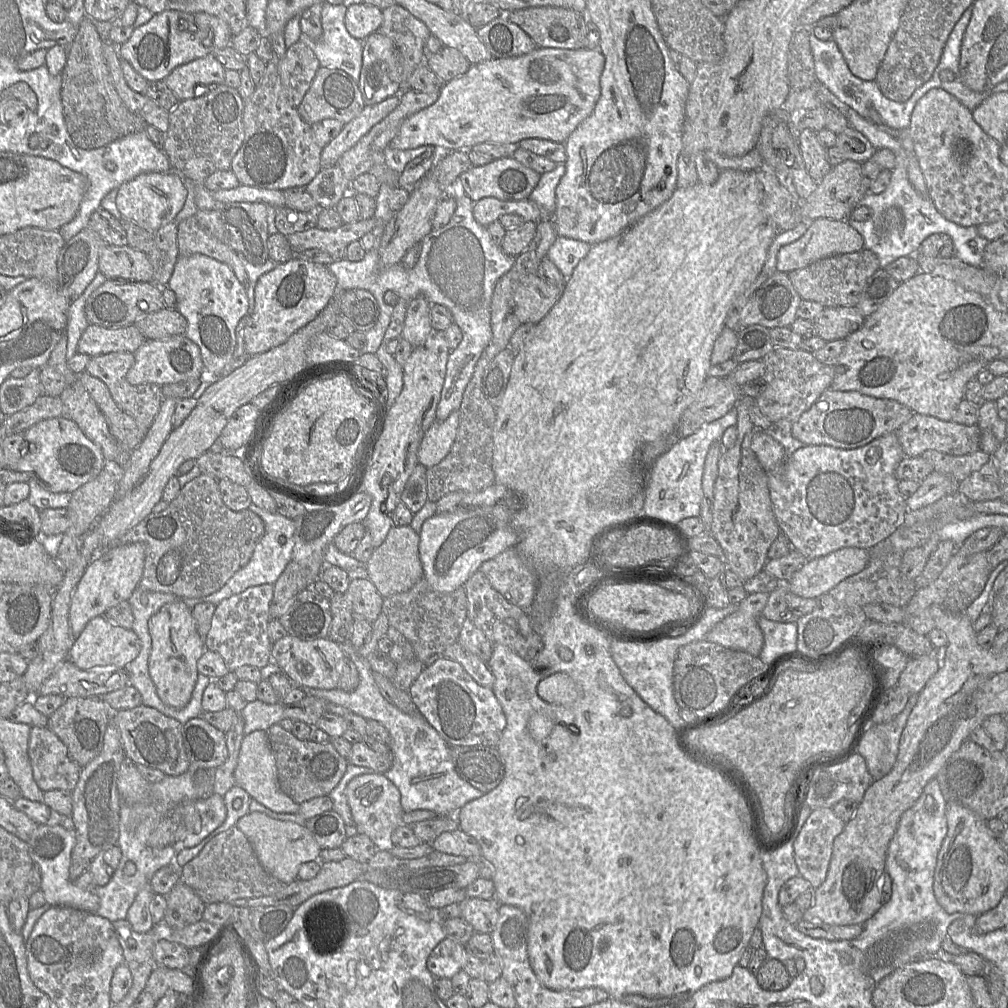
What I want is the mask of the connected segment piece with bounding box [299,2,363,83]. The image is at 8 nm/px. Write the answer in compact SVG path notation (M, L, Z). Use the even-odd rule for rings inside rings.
M323 3L321 24L323 33L320 39L313 40L309 36L301 33L299 40L304 40L305 44L314 52L320 66L330 69L340 69L358 83L362 66L363 41L352 37L347 31L344 23L347 7L342 3L332 5Z

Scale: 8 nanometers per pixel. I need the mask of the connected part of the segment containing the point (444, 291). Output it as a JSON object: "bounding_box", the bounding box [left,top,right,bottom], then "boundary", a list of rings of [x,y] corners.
{"bounding_box":[327,185,515,422],"boundary":[[[456,185],[445,197],[455,200],[455,212],[448,224],[439,229],[432,229],[421,240],[420,255],[412,268],[406,269],[400,263],[390,267],[382,265],[379,259],[377,236],[375,245],[365,253],[362,260],[353,262],[344,258],[327,266],[336,278],[338,292],[350,289],[367,290],[378,303],[379,318],[376,325],[364,333],[366,344],[360,350],[361,355],[375,354],[383,343],[394,307],[384,302],[384,294],[387,291],[394,292],[406,302],[424,296],[431,305],[440,304],[450,310],[454,324],[462,332],[462,340],[448,357],[440,401],[436,409],[435,421],[439,422],[446,420],[453,411],[460,408],[463,393],[472,377],[475,365],[492,337],[490,307],[495,285],[515,263],[515,258],[504,253],[500,246],[492,241],[487,228],[475,220],[474,202],[464,190],[460,190]]]}

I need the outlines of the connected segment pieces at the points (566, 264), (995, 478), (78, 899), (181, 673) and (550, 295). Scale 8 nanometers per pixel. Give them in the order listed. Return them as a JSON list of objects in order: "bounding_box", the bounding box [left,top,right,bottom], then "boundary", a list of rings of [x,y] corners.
[{"bounding_box":[547,236,591,280],"boundary":[[[558,236],[549,248],[547,257],[567,280],[579,261],[588,254],[590,248],[591,245],[587,242]]]},{"bounding_box":[958,459,1000,502],"boundary":[[[994,459],[964,479],[958,487],[958,492],[964,499],[972,502],[1000,498],[1000,481]]]},{"bounding_box":[29,824,100,913],"boundary":[[[39,824],[29,840],[29,854],[37,863],[41,872],[41,889],[46,903],[51,906],[68,906],[75,909],[96,913],[100,899],[95,893],[82,889],[70,881],[69,871],[72,864],[72,851],[76,844],[76,831],[60,825]]]},{"bounding_box":[148,600,206,709],"boundary":[[[182,600],[165,604],[157,613],[150,617],[148,629],[152,639],[148,669],[150,677],[155,685],[157,695],[160,700],[168,706],[176,709],[184,708],[189,703],[197,682],[197,662],[206,650],[205,642],[203,642],[197,632],[192,611]]]},{"bounding_box":[513,274,564,324],"boundary":[[[538,274],[522,277],[513,294],[513,312],[521,324],[538,324],[558,302],[564,287],[547,283]]]}]

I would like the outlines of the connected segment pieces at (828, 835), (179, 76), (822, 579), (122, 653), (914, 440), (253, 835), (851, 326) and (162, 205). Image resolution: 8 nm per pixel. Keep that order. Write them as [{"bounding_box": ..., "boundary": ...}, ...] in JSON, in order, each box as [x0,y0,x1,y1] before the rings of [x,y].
[{"bounding_box":[795,807,845,888],"boundary":[[[822,807],[811,811],[795,839],[795,863],[800,875],[810,882],[812,888],[818,888],[824,882],[832,855],[833,841],[844,827],[845,822],[835,815],[832,808]]]},{"bounding_box":[165,53,225,101],"boundary":[[[209,53],[173,69],[165,83],[177,99],[183,101],[206,93],[208,85],[224,84],[225,71],[216,57]]]},{"bounding_box":[787,547,868,598],"boundary":[[[844,547],[827,555],[807,560],[787,581],[787,588],[803,598],[817,598],[868,564],[868,549]]]},{"bounding_box":[69,615,141,670],"boundary":[[[105,615],[92,618],[82,633],[74,640],[69,659],[82,670],[103,667],[124,668],[139,654],[141,642],[132,629],[125,629],[110,622]]]},{"bounding_box":[896,413,981,457],"boundary":[[[914,413],[911,419],[901,426],[896,431],[896,435],[905,457],[921,456],[927,450],[936,450],[954,456],[980,450],[981,429],[978,425],[963,425],[918,413]]]},{"bounding_box":[236,812,321,884],"boundary":[[[249,812],[236,826],[247,837],[262,867],[284,884],[298,878],[303,863],[319,860],[321,847],[305,825],[273,819],[261,812]]]},{"bounding_box":[811,307,865,342],"boundary":[[[827,307],[811,322],[816,328],[818,337],[826,342],[845,339],[858,330],[865,317],[855,307]]]},{"bounding_box":[116,171,187,233],"boundary":[[[172,171],[167,173],[143,173],[123,183],[117,189],[116,207],[123,220],[137,224],[149,233],[155,233],[164,225],[173,222],[183,208],[187,197],[187,189],[183,176]]]}]

